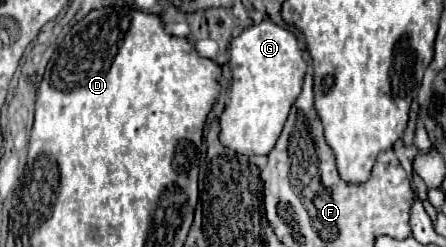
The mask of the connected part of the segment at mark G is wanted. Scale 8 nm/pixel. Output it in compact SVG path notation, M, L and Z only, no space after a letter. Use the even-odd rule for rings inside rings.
M263 20L259 24L253 24L249 28L245 28L241 34L237 34L231 40L231 86L229 86L229 104L225 106L223 114L221 114L221 132L219 132L219 140L223 146L251 156L251 154L269 154L283 130L283 124L287 120L287 114L295 102L295 98L301 94L301 86L303 86L303 76L307 72L307 62L301 58L301 48L297 44L297 38L277 26L271 20Z

